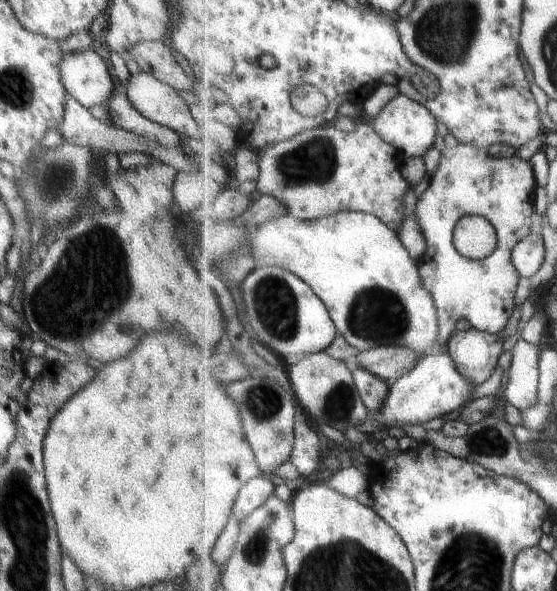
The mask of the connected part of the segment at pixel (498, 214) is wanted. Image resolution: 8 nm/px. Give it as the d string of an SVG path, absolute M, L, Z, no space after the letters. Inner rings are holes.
M464 143L451 149L447 148L444 152L438 172L433 176L430 188L418 198L414 213L414 216L419 218L428 243L428 250L419 263L425 287L432 293L437 302L437 312L440 314L437 316L442 324L440 340L438 340L440 348L447 347L452 324L462 318L468 319L474 328L495 335L500 335L500 332L504 332L511 323L517 306L514 300L521 276L517 264L514 264L513 252L518 244L533 232L537 221L534 202L536 202L535 190L538 190L538 186L533 164L522 157L493 157L489 149ZM469 214L485 216L494 223L499 234L498 250L481 261L465 257L455 243L456 227L462 218Z

